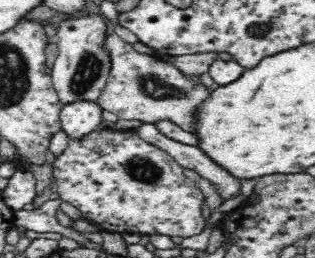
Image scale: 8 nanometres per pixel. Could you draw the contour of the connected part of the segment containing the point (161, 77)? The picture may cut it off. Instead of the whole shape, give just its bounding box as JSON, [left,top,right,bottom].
[98,33,209,132]

